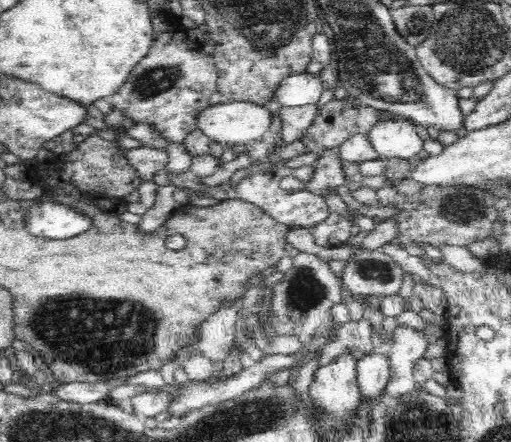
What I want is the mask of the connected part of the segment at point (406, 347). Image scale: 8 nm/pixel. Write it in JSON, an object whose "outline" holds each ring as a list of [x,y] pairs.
{"outline":[[[397,326],[393,332],[394,343],[386,349],[390,376],[384,388],[384,396],[397,399],[414,393],[414,366],[425,358],[429,346],[428,336],[422,330],[410,326]]]}

